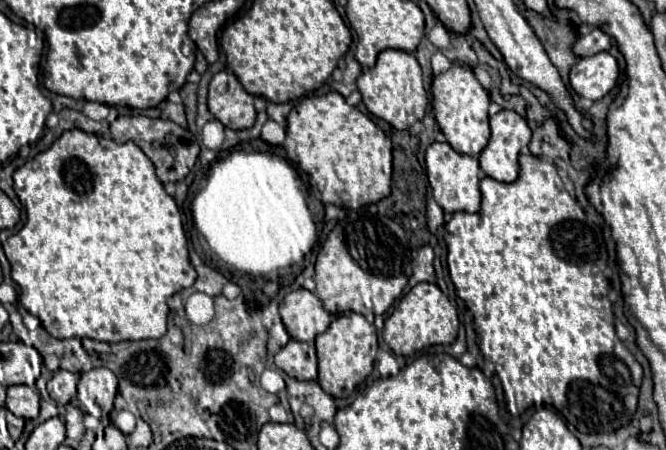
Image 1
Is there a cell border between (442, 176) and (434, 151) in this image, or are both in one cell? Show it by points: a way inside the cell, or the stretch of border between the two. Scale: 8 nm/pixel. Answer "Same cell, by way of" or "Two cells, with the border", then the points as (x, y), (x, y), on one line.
Same cell, by way of (438, 165)

